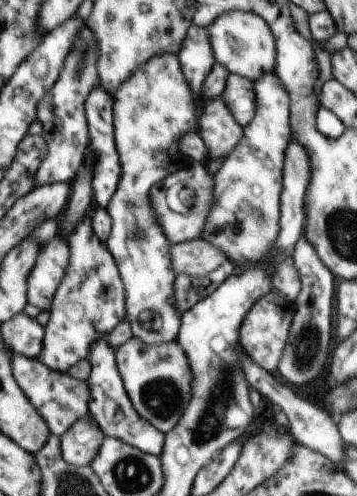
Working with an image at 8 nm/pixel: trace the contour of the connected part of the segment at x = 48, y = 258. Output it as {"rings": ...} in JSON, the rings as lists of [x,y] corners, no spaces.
{"rings":[[[53,237],[41,247],[35,266],[27,279],[29,304],[49,311],[55,293],[65,276],[70,257],[67,240]]]}

